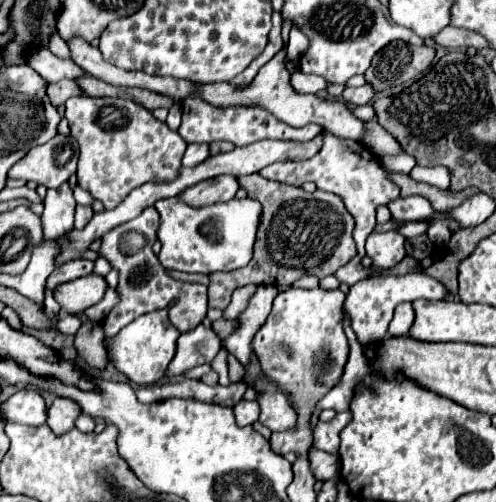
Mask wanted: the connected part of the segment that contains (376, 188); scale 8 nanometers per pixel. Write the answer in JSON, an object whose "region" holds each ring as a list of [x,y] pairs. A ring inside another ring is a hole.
{"region":[[[324,132],[322,150],[314,158],[302,160],[302,162],[276,162],[276,164],[270,164],[268,168],[262,168],[260,176],[264,176],[266,180],[276,180],[276,182],[290,184],[290,186],[302,186],[304,182],[314,182],[318,186],[318,190],[334,192],[336,196],[340,196],[346,210],[356,220],[354,240],[356,240],[356,246],[358,246],[358,256],[352,258],[346,266],[342,266],[336,272],[336,278],[340,282],[346,282],[348,286],[352,286],[358,280],[370,278],[374,272],[380,271],[378,268],[362,266],[362,258],[366,256],[364,242],[366,242],[366,236],[376,226],[376,208],[378,206],[388,206],[388,202],[396,200],[400,196],[400,188],[388,178],[388,174],[378,164],[378,158],[364,144],[332,136],[332,132]]]}

